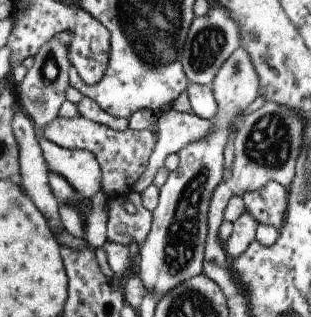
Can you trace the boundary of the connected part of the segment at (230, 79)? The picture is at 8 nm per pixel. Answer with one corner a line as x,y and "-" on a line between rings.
243,47
235,49
225,59
209,87
219,107
215,119
211,119
213,129
203,141
191,143
175,153
179,157
179,165
175,171
169,173
167,183
163,183
163,187
159,189
159,203
151,213
151,231
147,233
135,257
133,273
141,279
147,293
153,293
157,299
171,293
177,285
183,285
185,281
203,273
209,201
215,187
231,173
223,171
223,147
227,135
233,129
233,123
237,123
247,105
251,105
259,97
259,79
251,65
251,57

